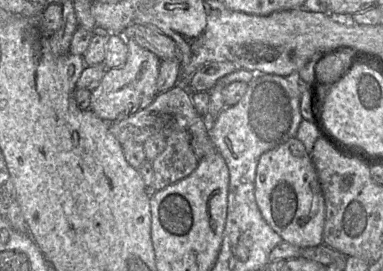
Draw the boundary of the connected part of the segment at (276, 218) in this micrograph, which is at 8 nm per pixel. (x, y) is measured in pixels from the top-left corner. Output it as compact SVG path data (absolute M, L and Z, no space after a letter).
M297 137L260 156L256 169L255 199L263 218L283 241L299 248L323 243L324 195L311 156Z

